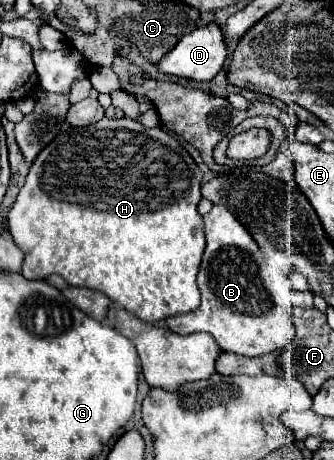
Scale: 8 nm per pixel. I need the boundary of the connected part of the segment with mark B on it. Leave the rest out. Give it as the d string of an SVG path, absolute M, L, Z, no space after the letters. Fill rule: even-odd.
M215 204L203 220L207 248L197 276L197 284L201 288L201 304L193 312L177 314L171 320L167 318L167 326L177 334L207 332L215 338L221 350L251 358L285 348L295 336L291 308L277 304L263 286L259 276L259 260L263 254L257 242L223 204Z

